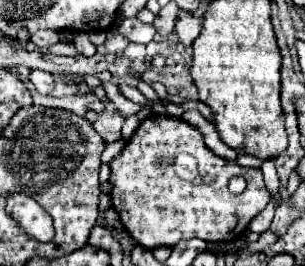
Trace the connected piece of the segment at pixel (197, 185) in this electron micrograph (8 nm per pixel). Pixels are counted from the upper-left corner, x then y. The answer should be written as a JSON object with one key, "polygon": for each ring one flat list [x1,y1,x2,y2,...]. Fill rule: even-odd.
{"polygon":[[152,115,144,119,122,153,110,161,112,169,112,207,118,211,130,237,146,249,174,247,182,239,198,237,210,243,232,243,242,237,248,223,266,207,270,193,266,191,260,169,244,169,234,161,226,161,214,155,202,139,202,133,180,117],[234,175,246,177,246,189,240,195,228,191,228,179]]}

